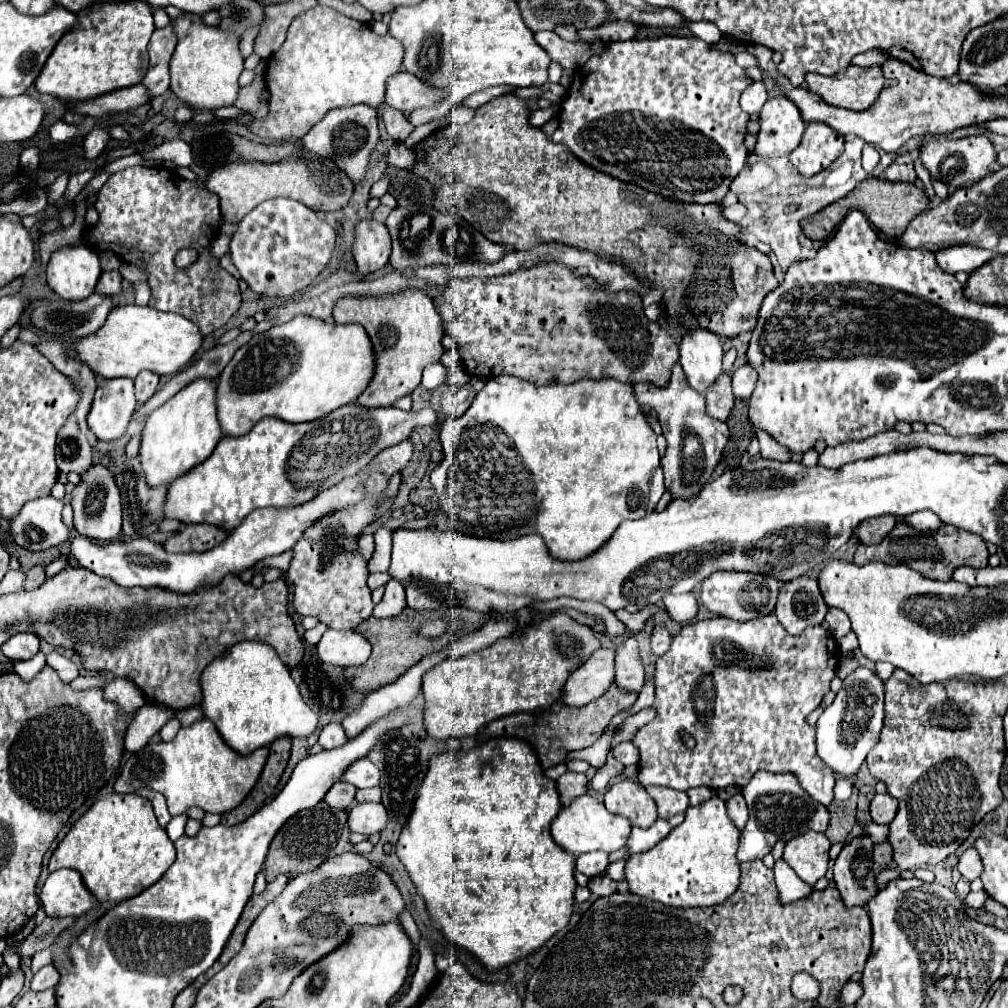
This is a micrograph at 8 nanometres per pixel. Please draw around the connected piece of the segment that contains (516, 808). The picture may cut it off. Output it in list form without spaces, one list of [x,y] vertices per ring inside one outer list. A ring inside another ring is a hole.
[[[489,739],[489,741],[483,741],[483,743],[475,745],[473,749],[463,753],[461,757],[441,753],[441,755],[435,755],[435,759],[431,759],[431,763],[429,763],[427,775],[425,775],[425,779],[423,779],[419,791],[417,791],[413,815],[409,817],[409,823],[405,823],[405,827],[401,831],[401,837],[399,837],[399,843],[397,843],[397,857],[401,859],[405,869],[409,871],[417,891],[423,895],[431,919],[455,943],[463,945],[473,955],[477,955],[479,961],[489,971],[511,965],[511,963],[523,959],[525,955],[533,953],[543,943],[547,943],[559,929],[563,929],[571,919],[573,893],[577,889],[577,881],[573,877],[573,873],[575,873],[575,857],[569,851],[565,851],[563,847],[559,847],[553,841],[551,831],[549,831],[551,821],[557,817],[559,811],[561,811],[561,799],[557,795],[555,781],[549,779],[543,773],[541,765],[537,763],[537,755],[533,755],[533,747],[529,747],[529,743],[521,743],[521,739]]]

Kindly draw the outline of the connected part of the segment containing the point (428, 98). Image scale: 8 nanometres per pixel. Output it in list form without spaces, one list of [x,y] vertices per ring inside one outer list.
[[[399,71],[397,75],[389,77],[385,103],[409,115],[413,109],[433,107],[433,103],[439,103],[443,97],[443,91],[429,87],[425,81],[417,79],[415,75],[409,75],[407,71]]]

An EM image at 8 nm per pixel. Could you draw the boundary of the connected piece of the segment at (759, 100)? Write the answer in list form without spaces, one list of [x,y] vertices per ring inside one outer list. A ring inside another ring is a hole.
[[[753,83],[751,87],[747,87],[741,95],[741,107],[749,113],[749,115],[759,115],[763,103],[767,101],[767,91],[763,83]]]

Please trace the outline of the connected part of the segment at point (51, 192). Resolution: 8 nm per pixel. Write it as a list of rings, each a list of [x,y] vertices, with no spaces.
[[[64,172],[51,185],[45,189],[48,192],[48,204],[54,205],[65,193],[70,175]]]

